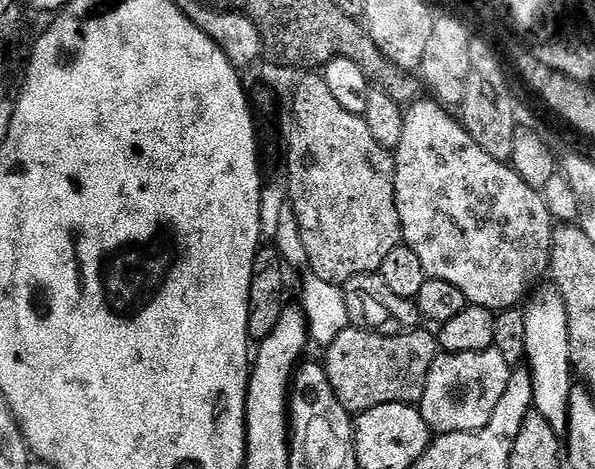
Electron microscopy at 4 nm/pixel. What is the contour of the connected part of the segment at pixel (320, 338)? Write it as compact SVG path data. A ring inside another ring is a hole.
M289 201L283 203L280 209L277 223L277 236L274 247L280 259L291 269L295 268L299 272L304 272L301 278L301 309L307 319L307 328L310 341L320 348L327 348L337 338L339 332L348 329L349 317L347 316L347 306L344 291L335 285L327 284L320 280L309 269L309 262L306 249L303 248L302 236L299 232L298 221L295 217L294 206Z

